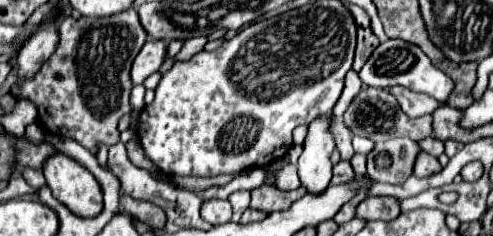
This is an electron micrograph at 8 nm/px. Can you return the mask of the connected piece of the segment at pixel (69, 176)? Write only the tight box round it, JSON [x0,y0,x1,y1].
[43,154,103,218]

